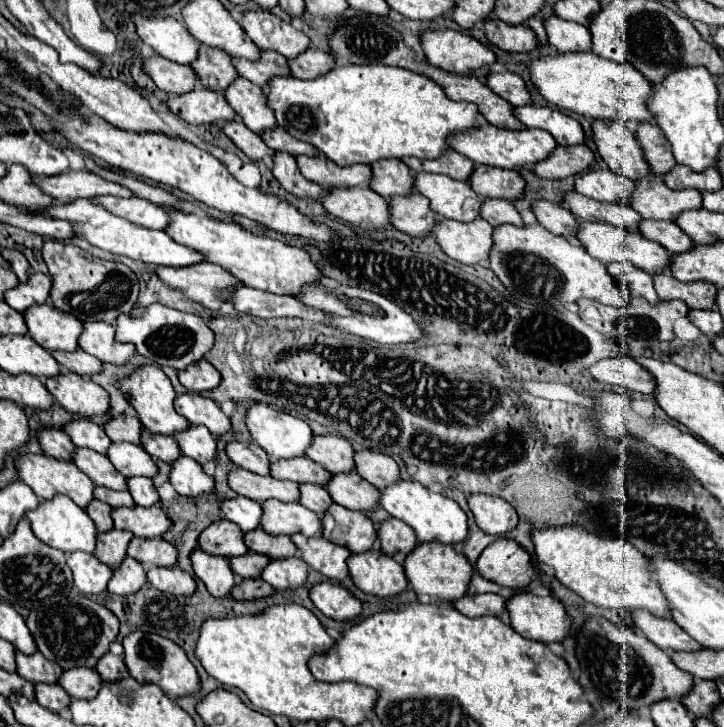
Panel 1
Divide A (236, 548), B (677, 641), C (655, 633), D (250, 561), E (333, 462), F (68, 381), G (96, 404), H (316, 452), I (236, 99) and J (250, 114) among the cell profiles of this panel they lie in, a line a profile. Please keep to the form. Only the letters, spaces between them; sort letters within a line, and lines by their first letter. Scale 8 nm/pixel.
A
B C
D
E H
F G
I J

